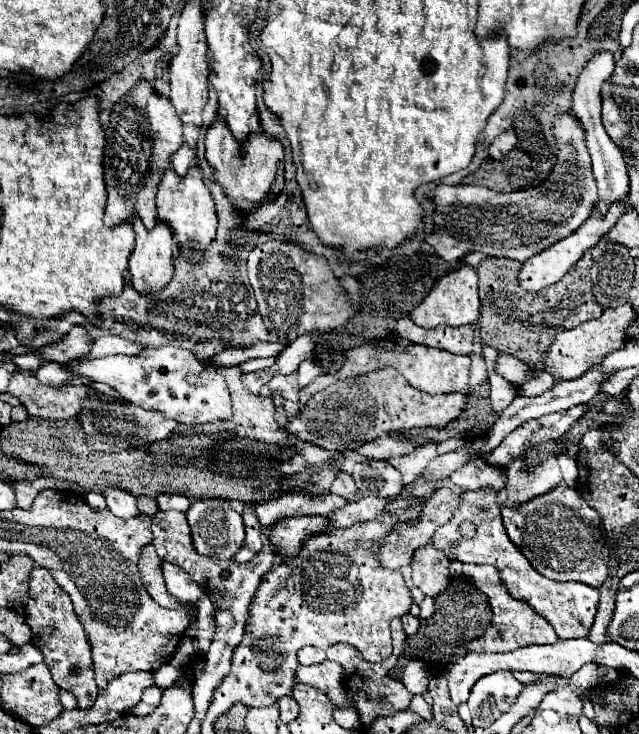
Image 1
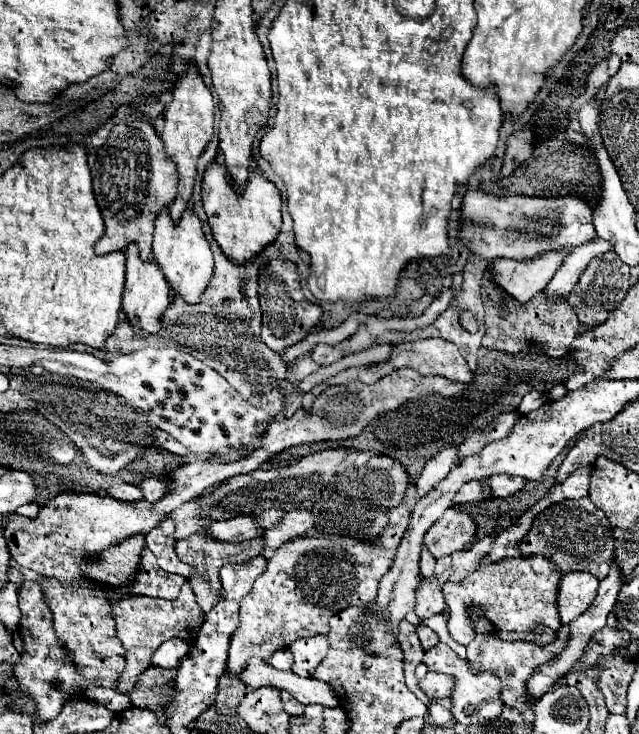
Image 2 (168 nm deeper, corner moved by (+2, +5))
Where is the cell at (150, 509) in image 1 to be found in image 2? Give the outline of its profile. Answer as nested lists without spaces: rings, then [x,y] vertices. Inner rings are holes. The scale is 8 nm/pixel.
[[[113,485],[107,489],[107,493],[119,501],[137,501],[143,499],[141,489],[137,489],[137,485]]]

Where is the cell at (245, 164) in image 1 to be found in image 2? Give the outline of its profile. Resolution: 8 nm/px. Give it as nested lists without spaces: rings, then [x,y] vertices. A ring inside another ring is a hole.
[[[217,159],[207,165],[203,175],[203,207],[209,215],[209,225],[215,241],[237,263],[251,261],[267,243],[275,241],[281,229],[281,195],[273,181],[269,181],[257,167],[249,171],[245,189],[239,193],[231,183],[231,175],[225,163]]]

